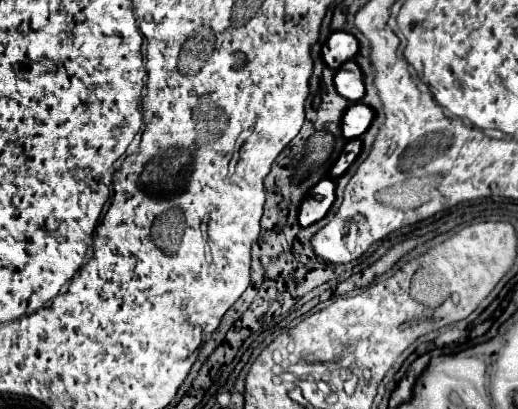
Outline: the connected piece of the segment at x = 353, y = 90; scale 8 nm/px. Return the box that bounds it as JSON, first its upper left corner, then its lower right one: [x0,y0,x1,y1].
[333,61,365,103]

